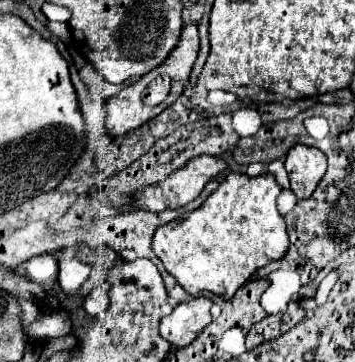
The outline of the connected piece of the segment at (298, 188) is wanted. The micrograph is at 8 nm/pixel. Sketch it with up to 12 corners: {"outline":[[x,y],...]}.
{"outline":[[293,146],[285,158],[291,190],[309,198],[327,172],[321,150]]}

